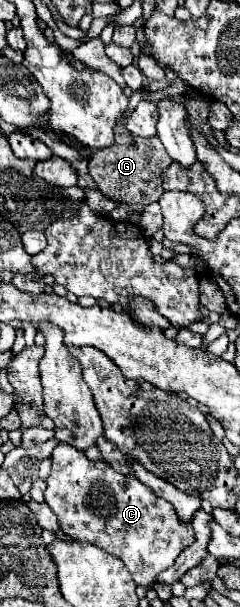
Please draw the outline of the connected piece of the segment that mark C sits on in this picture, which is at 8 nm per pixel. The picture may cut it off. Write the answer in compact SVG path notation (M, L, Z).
M59 443L53 449L51 461L53 461L53 465L51 465L51 475L47 479L45 503L57 515L59 529L71 541L87 541L87 543L93 543L93 545L105 549L107 553L119 557L127 565L127 569L137 585L151 587L155 583L157 575L161 571L165 571L167 567L171 567L173 561L177 559L177 555L193 543L193 527L191 525L185 527L179 521L175 507L169 501L153 495L153 491L149 491L149 487L145 487L133 475L131 477L121 475L113 467L109 467L105 461L89 461L83 451L63 445L63 443Z

